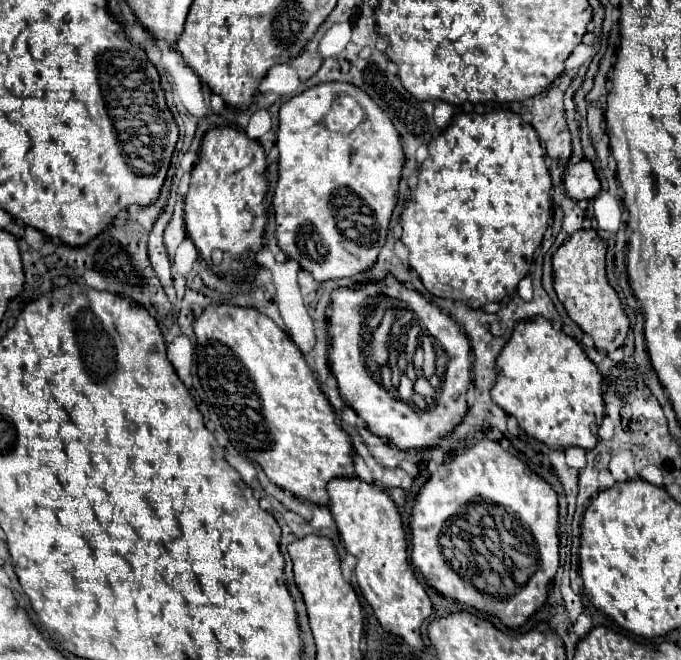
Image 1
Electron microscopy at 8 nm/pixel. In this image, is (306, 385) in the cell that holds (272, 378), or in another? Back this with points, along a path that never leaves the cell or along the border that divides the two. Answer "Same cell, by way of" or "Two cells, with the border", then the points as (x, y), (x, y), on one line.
Same cell, by way of (287, 385)

